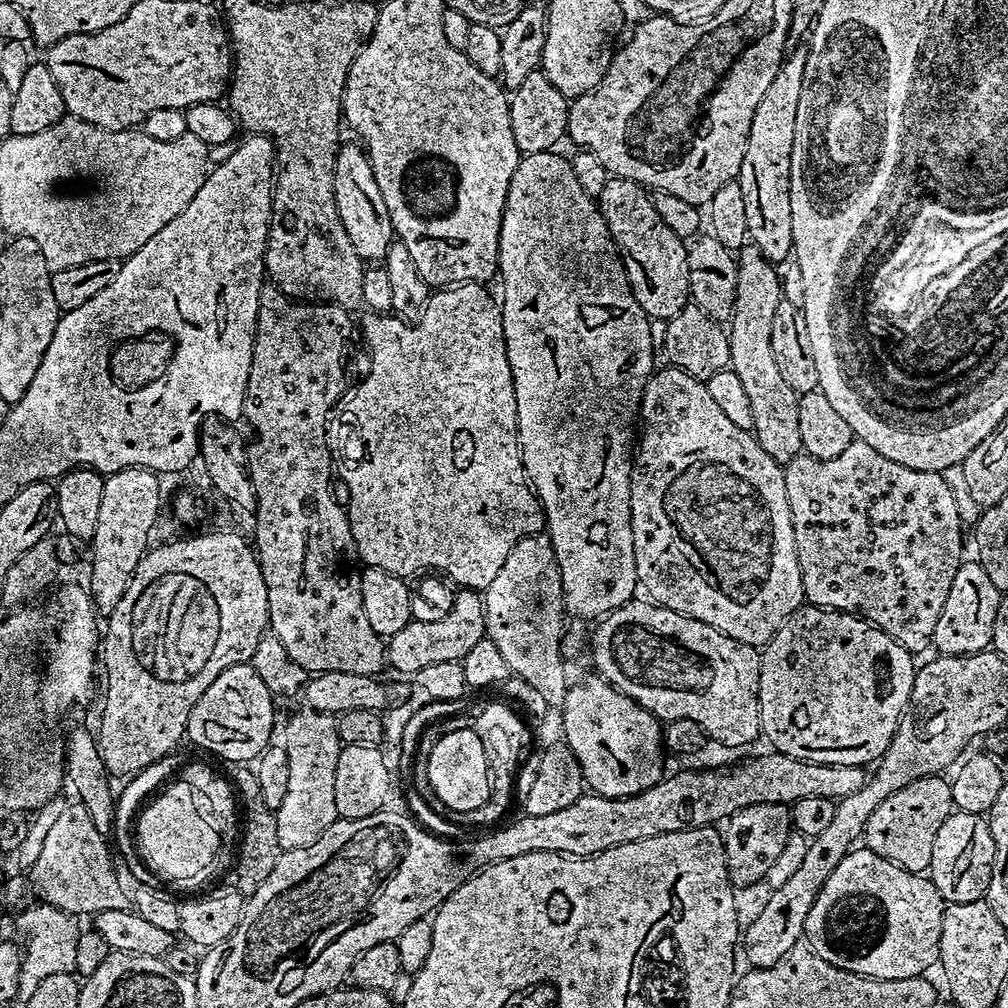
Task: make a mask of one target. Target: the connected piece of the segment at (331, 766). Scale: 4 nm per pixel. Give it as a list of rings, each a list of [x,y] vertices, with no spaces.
[[[307,706],[301,709],[301,712],[296,712],[289,718],[282,737],[284,749],[290,758],[290,783],[286,790],[286,798],[282,798],[282,806],[278,806],[274,811],[278,826],[278,842],[284,850],[310,846],[338,818],[334,806],[334,770],[338,766],[338,754],[342,745],[336,729],[337,717],[316,712]]]

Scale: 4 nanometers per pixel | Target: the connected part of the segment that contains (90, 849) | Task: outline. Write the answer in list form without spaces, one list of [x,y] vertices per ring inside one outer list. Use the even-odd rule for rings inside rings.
[[[79,802],[69,803],[54,826],[50,826],[38,858],[26,873],[29,886],[40,895],[37,897],[43,903],[52,904],[77,918],[92,918],[102,910],[128,908],[126,894],[122,894],[122,886],[118,886],[116,868],[108,857],[110,844],[106,841],[106,836],[95,829],[83,805]]]

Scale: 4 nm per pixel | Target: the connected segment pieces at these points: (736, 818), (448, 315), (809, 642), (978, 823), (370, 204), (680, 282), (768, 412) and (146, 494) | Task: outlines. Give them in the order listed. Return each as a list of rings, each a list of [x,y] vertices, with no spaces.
[[[759,804],[729,816],[722,828],[728,879],[736,888],[763,881],[793,830],[792,813],[786,804]]]
[[[484,284],[444,286],[429,295],[424,312],[415,322],[402,320],[395,314],[368,314],[360,324],[364,331],[364,344],[368,347],[368,377],[357,386],[356,393],[348,401],[343,401],[344,409],[342,404],[339,411],[329,419],[328,448],[332,452],[335,475],[348,491],[346,511],[350,534],[354,534],[356,555],[369,568],[386,570],[405,578],[431,570],[433,573],[443,574],[461,589],[483,590],[490,586],[490,582],[494,582],[502,562],[506,562],[506,554],[514,550],[519,540],[545,531],[544,510],[524,474],[524,463],[520,457],[518,406],[510,374],[510,362],[506,358],[500,304],[497,297],[495,300],[486,289]]]
[[[801,606],[784,625],[772,635],[771,640],[763,645],[760,652],[760,730],[763,739],[769,740],[771,747],[777,752],[793,756],[806,762],[819,764],[837,764],[838,766],[871,765],[879,761],[884,751],[890,746],[894,734],[898,730],[898,722],[907,710],[910,702],[910,690],[914,690],[914,678],[918,667],[913,653],[906,650],[890,634],[875,628],[869,620],[860,616],[852,616],[848,612],[833,612],[831,608],[817,608],[815,606]]]
[[[952,811],[934,838],[930,879],[948,904],[974,902],[987,897],[996,843],[987,819],[979,812]]]
[[[341,143],[336,152],[334,162],[334,202],[338,210],[338,218],[342,226],[346,226],[346,234],[350,234],[350,242],[361,260],[365,262],[383,261],[386,250],[394,243],[394,233],[390,222],[390,210],[386,210],[386,202],[382,202],[382,190],[378,190],[378,182],[374,178],[374,170],[368,161],[368,154],[359,143]]]
[[[612,176],[602,186],[598,197],[598,207],[602,218],[606,222],[608,232],[612,235],[612,241],[616,247],[616,253],[620,255],[620,261],[624,263],[626,278],[630,282],[630,290],[642,306],[644,313],[653,321],[666,322],[674,318],[685,308],[689,302],[688,295],[688,250],[685,241],[662,218],[658,218],[658,210],[654,210],[654,204],[649,189],[644,185],[634,182],[633,180],[624,180],[620,176]]]
[[[754,246],[741,247],[736,260],[734,310],[726,328],[730,342],[730,367],[734,374],[738,374],[746,395],[750,397],[750,410],[754,410],[751,431],[756,441],[766,454],[770,454],[770,458],[783,466],[801,455],[802,449],[798,434],[798,393],[790,390],[782,374],[778,374],[770,347],[770,328],[780,299],[780,277],[773,261],[766,259]]]
[[[127,468],[104,476],[102,502],[99,503],[97,530],[90,541],[92,547],[92,588],[90,599],[101,617],[108,617],[122,602],[130,578],[150,547],[148,531],[160,516],[160,480],[148,468]]]

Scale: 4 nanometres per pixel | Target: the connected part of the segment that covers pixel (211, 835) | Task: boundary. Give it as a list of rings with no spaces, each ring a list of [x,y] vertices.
[[[183,778],[169,783],[140,808],[134,823],[134,841],[145,866],[161,881],[192,880],[212,864],[216,851],[222,847],[217,828],[196,809],[198,797]]]

